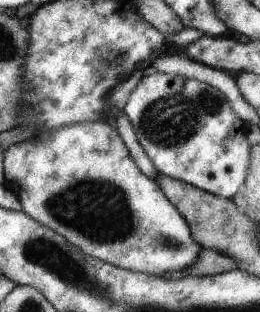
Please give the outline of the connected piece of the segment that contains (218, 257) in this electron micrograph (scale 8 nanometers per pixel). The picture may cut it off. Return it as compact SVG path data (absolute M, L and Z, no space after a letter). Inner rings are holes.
M203 249L199 252L198 260L191 264L190 268L183 271L181 275L171 275L171 279L178 276L211 276L219 275L238 268L238 262L229 256L215 250Z

